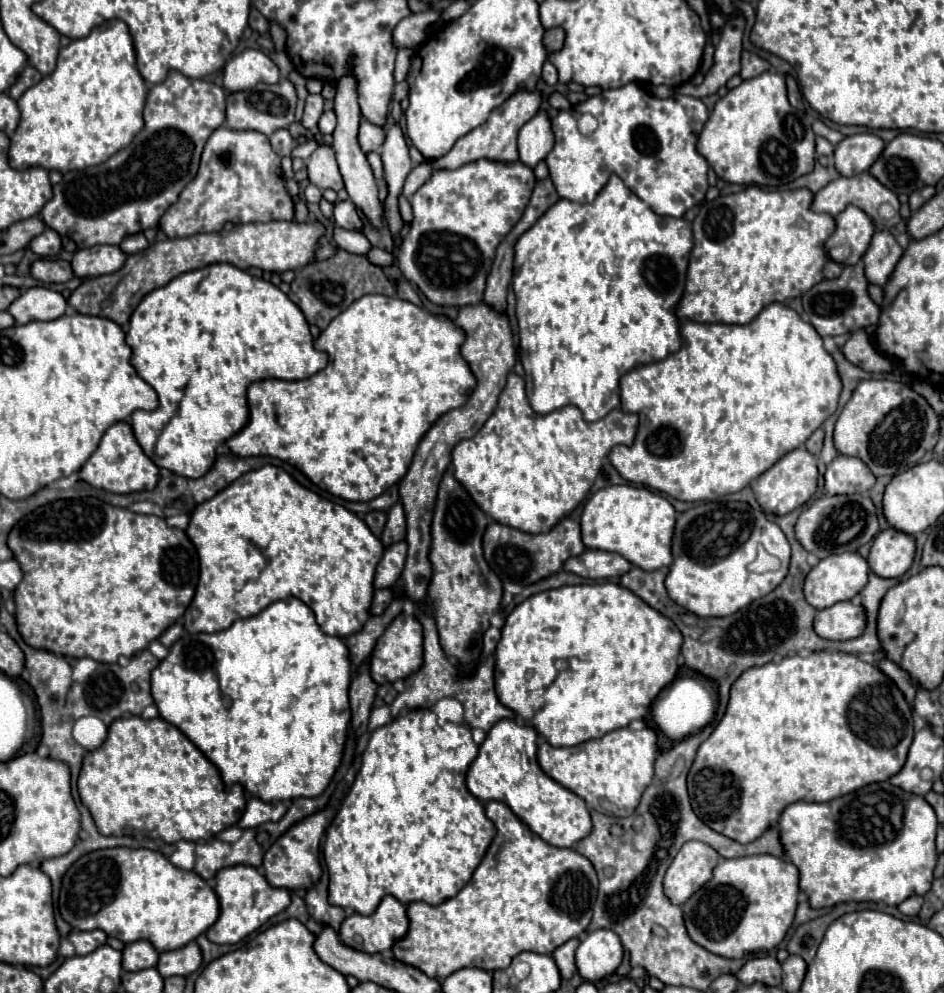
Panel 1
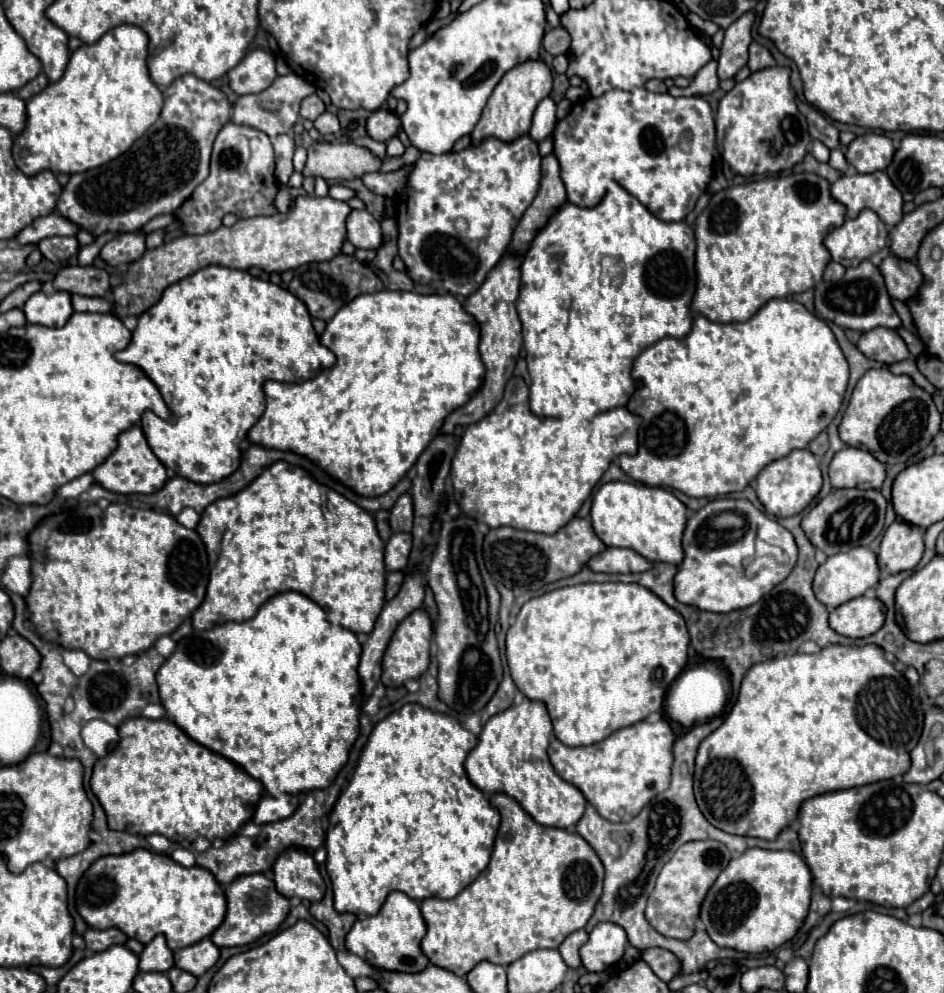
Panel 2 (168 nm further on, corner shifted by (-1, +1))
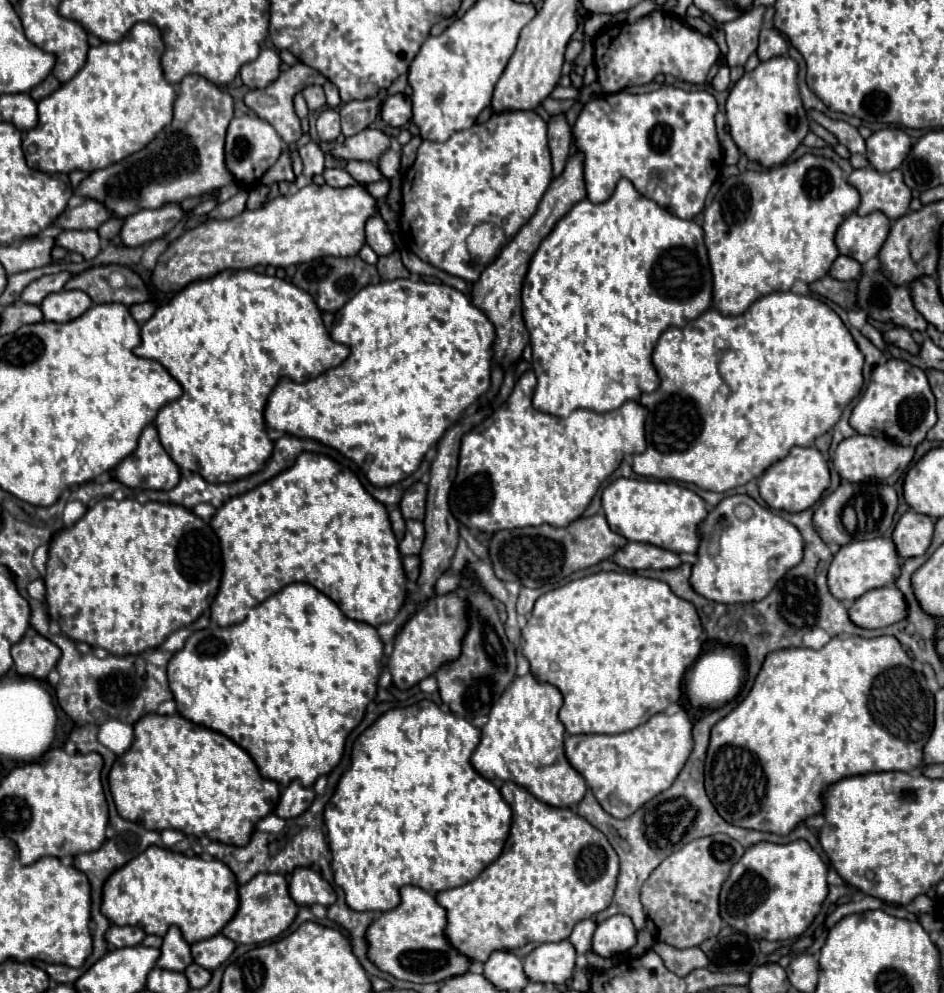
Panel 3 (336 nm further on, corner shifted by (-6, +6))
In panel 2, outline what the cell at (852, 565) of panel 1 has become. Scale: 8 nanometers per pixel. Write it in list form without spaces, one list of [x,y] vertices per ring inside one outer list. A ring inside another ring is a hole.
[[[858,546],[850,552],[840,552],[840,554],[834,554],[834,556],[828,556],[828,560],[824,564],[818,566],[816,570],[816,576],[814,576],[814,594],[816,598],[828,608],[836,608],[856,596],[862,596],[868,588],[874,588],[878,584],[878,576],[880,576],[880,570],[878,570],[878,562],[876,562],[876,554],[870,552],[868,548],[864,546]]]

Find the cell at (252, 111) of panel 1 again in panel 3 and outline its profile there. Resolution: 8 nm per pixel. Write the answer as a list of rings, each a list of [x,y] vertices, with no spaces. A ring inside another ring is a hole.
[[[297,63],[293,67],[289,67],[287,71],[283,71],[277,81],[273,81],[271,85],[263,87],[263,89],[253,89],[245,95],[245,105],[255,111],[261,119],[265,119],[267,123],[271,123],[275,127],[275,131],[281,135],[281,139],[289,145],[293,141],[297,141],[303,131],[301,131],[301,125],[299,125],[299,117],[293,113],[293,95],[299,93],[303,87],[307,85],[325,85],[325,77],[317,71],[317,69],[311,69],[309,65],[303,65],[303,63]]]

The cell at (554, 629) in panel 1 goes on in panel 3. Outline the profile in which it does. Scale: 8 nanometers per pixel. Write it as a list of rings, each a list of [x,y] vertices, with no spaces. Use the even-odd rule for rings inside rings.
[[[601,571],[583,579],[575,579],[563,587],[557,587],[545,595],[541,595],[533,607],[533,613],[525,625],[525,629],[521,631],[523,639],[525,639],[525,647],[523,647],[523,655],[527,657],[527,661],[531,663],[531,671],[555,685],[561,693],[563,693],[563,707],[559,711],[559,719],[563,721],[565,729],[569,735],[579,735],[579,733],[607,733],[607,735],[615,735],[615,733],[623,733],[623,731],[631,731],[643,723],[647,723],[647,711],[649,717],[653,717],[655,713],[665,711],[671,703],[677,703],[681,699],[681,679],[685,675],[685,671],[691,667],[691,663],[699,657],[701,653],[701,633],[703,633],[703,625],[699,621],[697,609],[695,605],[691,605],[691,601],[685,601],[681,597],[677,597],[667,583],[657,581],[657,579],[649,579],[649,577],[641,577],[641,575],[631,575],[631,573],[615,573],[615,571]]]

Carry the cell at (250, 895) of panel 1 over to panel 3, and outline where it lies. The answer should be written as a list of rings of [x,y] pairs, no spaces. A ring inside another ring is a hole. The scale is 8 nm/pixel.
[[[259,873],[255,875],[249,883],[239,887],[239,911],[235,917],[223,927],[223,935],[229,937],[235,943],[245,943],[245,945],[257,945],[271,941],[279,937],[295,919],[297,915],[297,903],[289,895],[287,879],[283,875],[273,875],[273,873]]]

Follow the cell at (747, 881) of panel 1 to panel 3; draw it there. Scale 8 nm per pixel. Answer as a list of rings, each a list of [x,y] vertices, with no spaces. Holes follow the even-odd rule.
[[[803,839],[777,845],[777,843],[757,843],[745,851],[739,863],[733,865],[729,879],[723,883],[721,889],[721,917],[733,929],[743,931],[747,935],[759,935],[767,941],[783,941],[793,939],[805,933],[805,929],[813,923],[821,905],[829,893],[827,887],[827,863],[821,855]]]

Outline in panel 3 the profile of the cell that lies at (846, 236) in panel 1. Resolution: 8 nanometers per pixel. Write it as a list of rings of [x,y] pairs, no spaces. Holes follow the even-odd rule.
[[[873,211],[865,217],[853,213],[841,223],[835,243],[841,255],[865,263],[867,259],[879,253],[887,235],[889,235],[889,219],[883,213]]]

